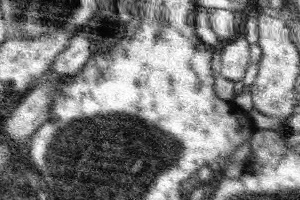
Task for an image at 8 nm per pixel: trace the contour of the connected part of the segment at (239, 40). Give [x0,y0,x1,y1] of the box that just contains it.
[221,36,250,82]

